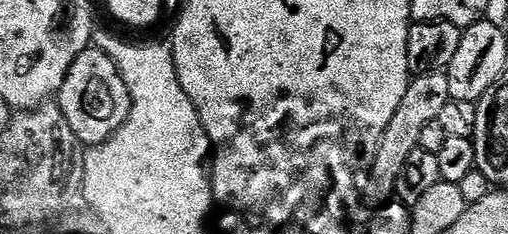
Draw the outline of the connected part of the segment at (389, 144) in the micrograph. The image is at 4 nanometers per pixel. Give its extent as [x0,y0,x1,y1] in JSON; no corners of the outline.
[365,70,451,205]

